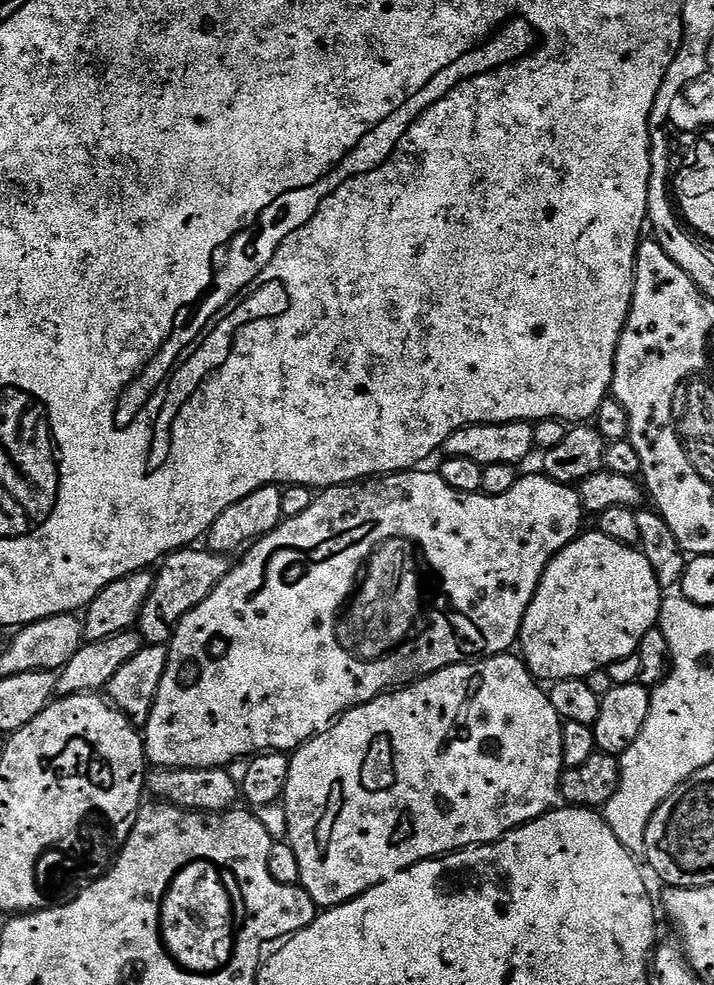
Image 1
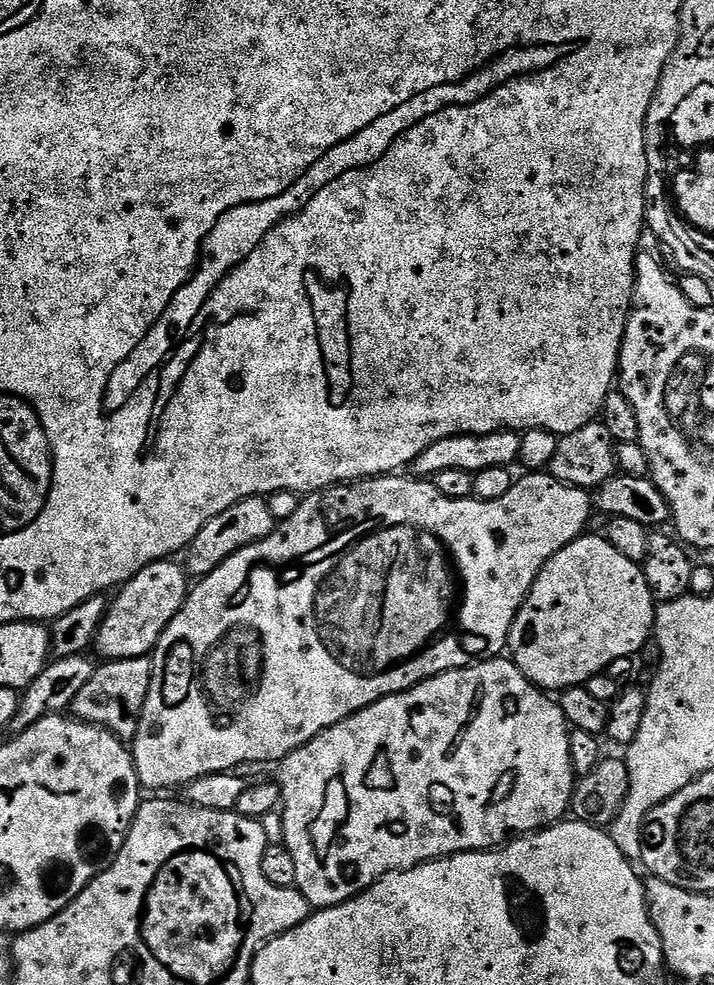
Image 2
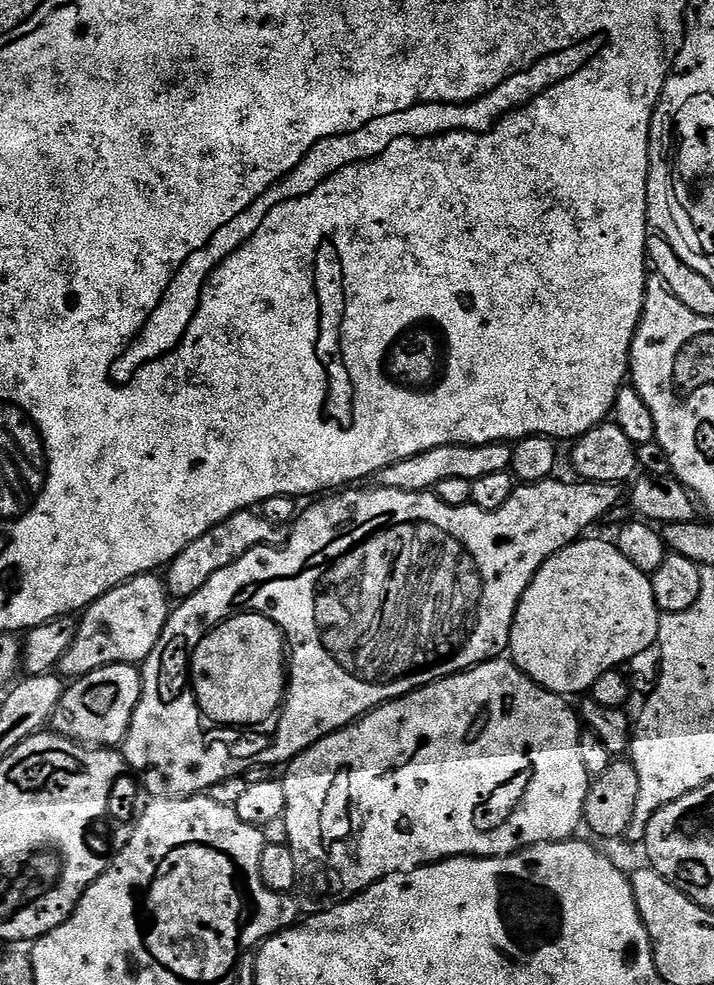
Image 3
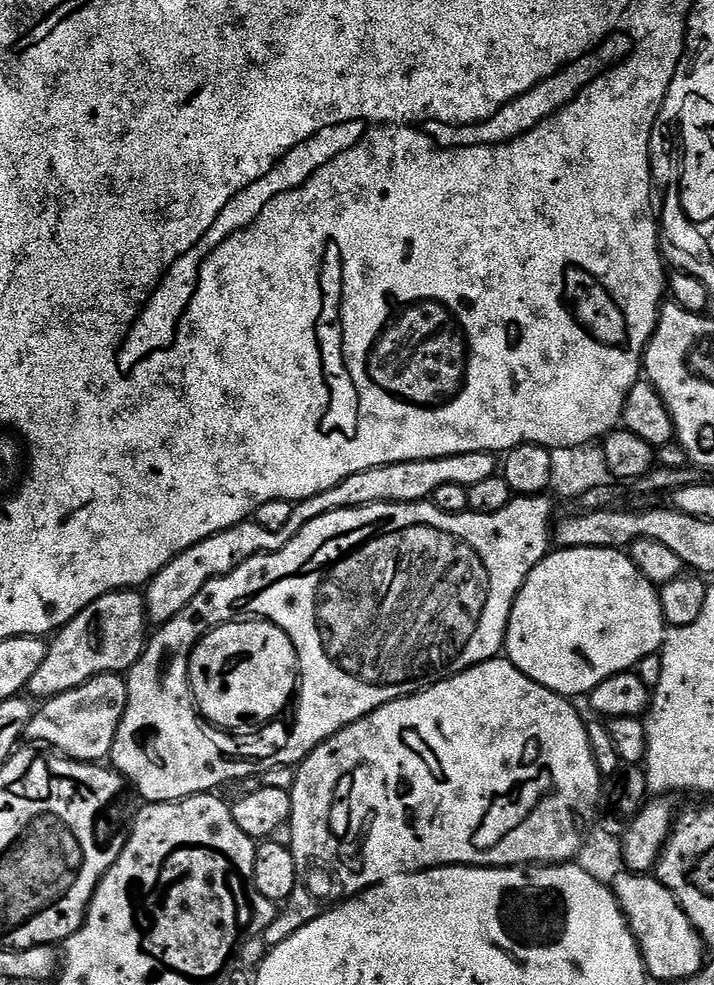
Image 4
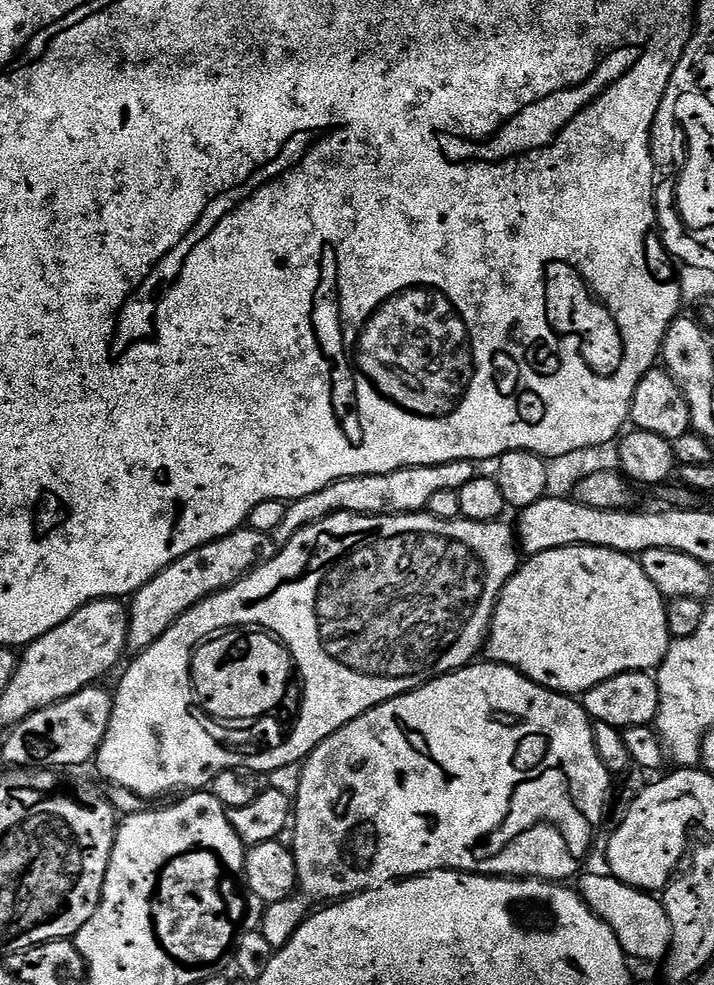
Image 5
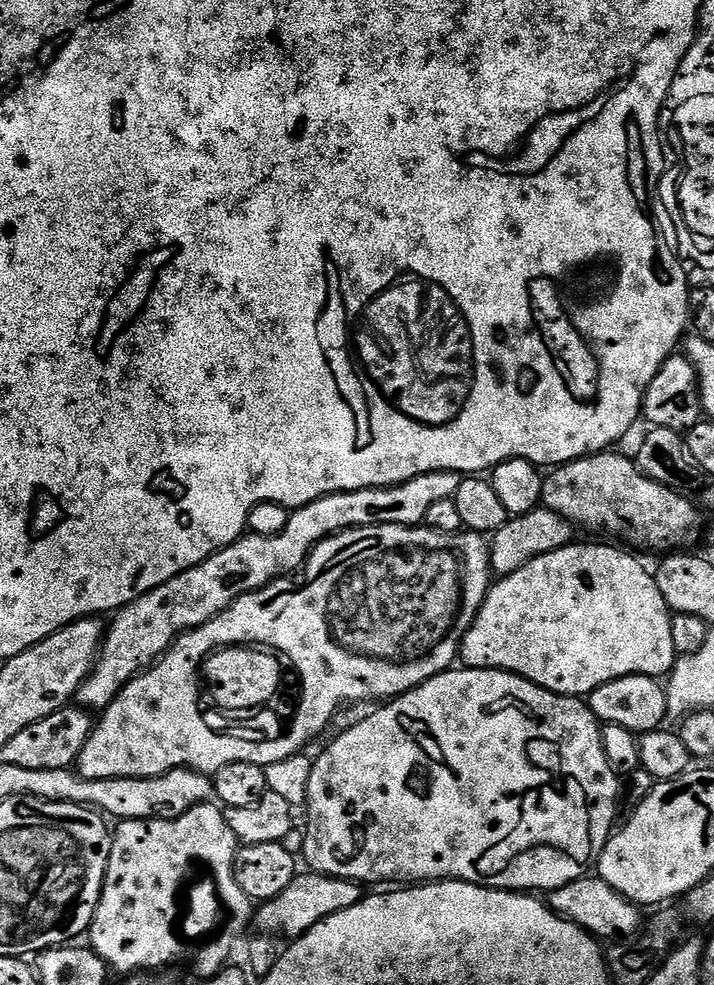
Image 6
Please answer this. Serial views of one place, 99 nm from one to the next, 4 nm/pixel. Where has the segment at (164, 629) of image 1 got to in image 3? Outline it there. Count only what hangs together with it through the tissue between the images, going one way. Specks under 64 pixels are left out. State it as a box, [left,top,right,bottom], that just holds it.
[58,574,170,678]

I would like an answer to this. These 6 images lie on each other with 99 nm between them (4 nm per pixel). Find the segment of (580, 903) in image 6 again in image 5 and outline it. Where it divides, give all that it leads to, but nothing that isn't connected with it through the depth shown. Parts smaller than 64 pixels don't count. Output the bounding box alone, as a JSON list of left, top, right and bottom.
[579,871,672,961]

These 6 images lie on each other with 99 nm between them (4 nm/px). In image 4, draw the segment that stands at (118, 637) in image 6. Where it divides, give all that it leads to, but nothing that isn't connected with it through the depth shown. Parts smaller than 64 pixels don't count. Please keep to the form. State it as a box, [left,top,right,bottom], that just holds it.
[146,452,498,626]

